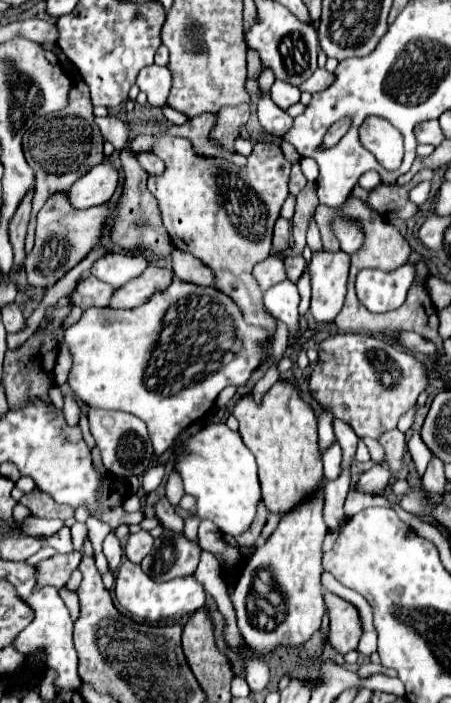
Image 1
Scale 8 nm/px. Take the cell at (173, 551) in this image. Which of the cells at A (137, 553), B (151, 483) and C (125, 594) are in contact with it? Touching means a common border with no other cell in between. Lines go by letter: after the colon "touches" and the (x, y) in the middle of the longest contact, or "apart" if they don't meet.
A: touches (149, 552)
B: apart
C: touches (161, 580)

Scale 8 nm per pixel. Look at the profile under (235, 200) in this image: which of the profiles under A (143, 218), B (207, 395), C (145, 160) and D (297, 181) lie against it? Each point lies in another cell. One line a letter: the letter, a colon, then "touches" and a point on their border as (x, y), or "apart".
A: touches (160, 213)
B: touches (240, 311)
C: touches (161, 161)
D: touches (288, 179)

